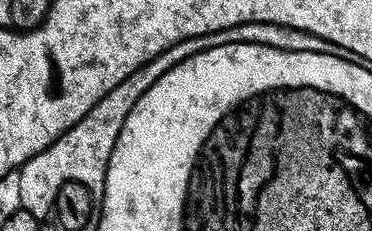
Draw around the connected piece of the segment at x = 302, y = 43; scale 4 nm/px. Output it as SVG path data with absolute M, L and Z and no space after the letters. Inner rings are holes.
M239 23L209 35L185 39L175 47L169 47L157 59L152 59L138 68L133 75L126 77L122 85L110 89L110 93L106 93L106 97L102 97L102 101L98 101L98 105L94 105L94 109L90 109L90 113L86 113L82 121L74 124L65 135L60 135L42 154L24 162L24 166L18 171L20 177L18 197L21 208L31 213L51 212L56 205L58 189L62 189L62 185L67 183L81 183L94 193L103 192L108 162L114 153L118 133L122 133L122 125L134 109L138 97L146 93L146 89L155 79L162 77L170 68L187 59L189 55L196 55L200 51L227 43L257 43L263 47L277 47L283 51L305 51L306 53L322 53L328 51L330 47L322 37L273 23Z

